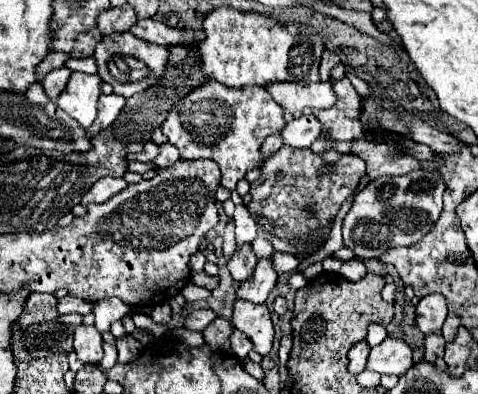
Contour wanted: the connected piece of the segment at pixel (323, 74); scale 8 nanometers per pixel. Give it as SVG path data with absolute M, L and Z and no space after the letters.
M324 50L322 54L322 64L320 64L320 80L330 80L330 70L340 62L340 56L330 52L330 50Z

